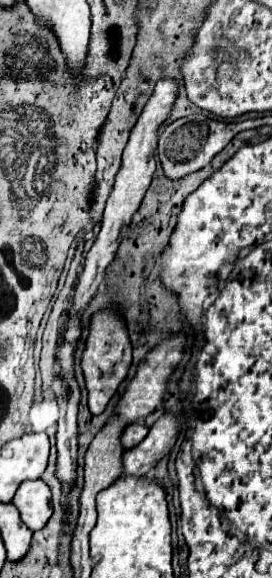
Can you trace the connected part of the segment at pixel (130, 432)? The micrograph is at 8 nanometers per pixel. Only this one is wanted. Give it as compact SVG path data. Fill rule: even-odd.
M133 423L123 431L121 443L125 449L133 449L135 445L139 445L147 437L147 433L149 433L149 427L145 423Z

